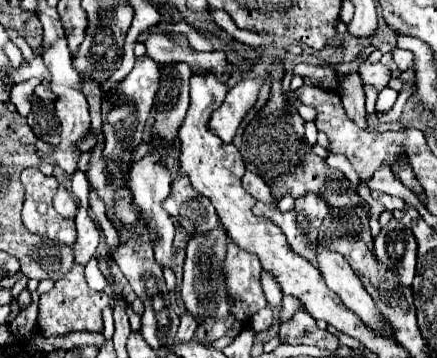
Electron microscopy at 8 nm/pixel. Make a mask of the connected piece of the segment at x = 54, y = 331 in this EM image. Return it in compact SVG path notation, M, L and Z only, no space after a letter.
M75 265L65 279L57 281L49 293L41 295L37 325L45 337L59 337L71 331L103 331L101 311L107 305L111 305L111 297L103 291L93 291L83 277L83 265Z

